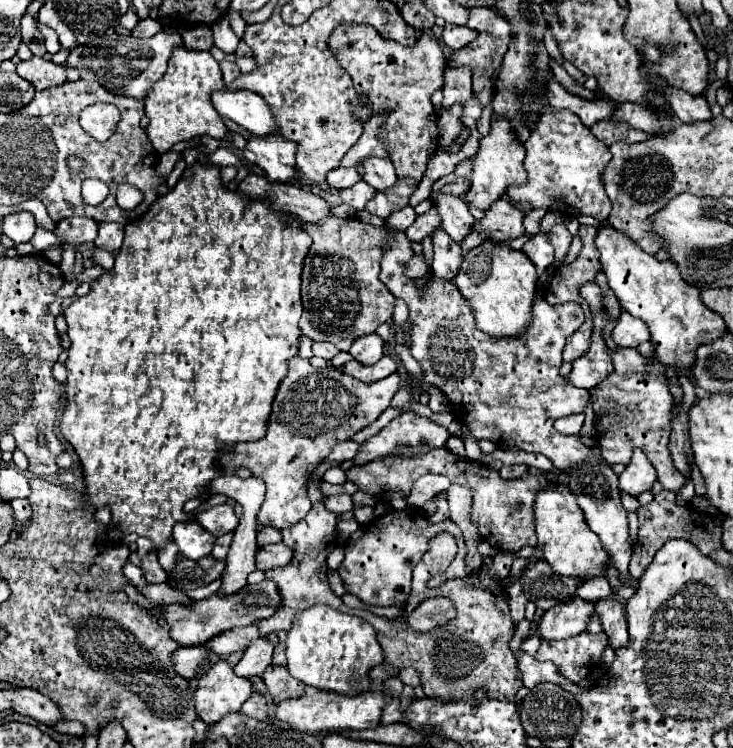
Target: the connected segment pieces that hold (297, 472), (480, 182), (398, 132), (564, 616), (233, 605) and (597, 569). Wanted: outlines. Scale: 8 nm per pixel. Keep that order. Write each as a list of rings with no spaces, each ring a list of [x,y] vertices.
[[[292,357],[288,365],[288,375],[280,383],[272,403],[266,437],[252,443],[238,443],[232,451],[222,451],[218,457],[222,473],[234,473],[244,465],[254,477],[266,483],[266,501],[262,513],[258,513],[258,523],[276,529],[294,525],[308,515],[312,503],[304,501],[306,481],[312,477],[316,465],[326,459],[338,441],[368,427],[388,409],[400,379],[394,373],[374,385],[366,385],[354,381],[354,377],[346,377],[340,369],[316,369],[302,357]]]
[[[494,115],[490,135],[480,139],[480,149],[478,149],[474,161],[472,161],[472,165],[474,165],[471,171],[472,187],[464,195],[464,199],[468,203],[488,211],[490,205],[494,201],[498,201],[508,191],[508,187],[526,183],[526,171],[522,167],[522,161],[524,161],[524,147],[518,143],[514,133],[510,133],[508,119]]]
[[[342,23],[332,31],[328,47],[336,55],[342,69],[346,69],[346,73],[352,75],[354,89],[362,97],[366,97],[366,103],[356,107],[354,119],[366,123],[370,117],[386,113],[386,121],[380,127],[380,141],[388,147],[390,161],[394,163],[398,175],[398,185],[384,191],[376,191],[374,199],[370,199],[366,205],[368,213],[386,219],[394,211],[408,205],[408,199],[416,189],[410,185],[418,185],[422,181],[426,165],[438,149],[436,111],[434,105],[430,103],[430,95],[442,87],[444,51],[438,45],[438,41],[426,33],[416,41],[414,47],[404,47],[382,37],[370,25],[350,23]]]
[[[576,595],[570,603],[552,607],[542,615],[538,635],[542,639],[560,639],[586,631],[586,625],[594,615],[594,605],[596,601],[584,601]]]
[[[264,579],[258,585],[246,585],[244,589],[240,589],[238,593],[234,593],[230,597],[212,595],[202,601],[192,601],[190,607],[168,605],[162,609],[154,609],[154,613],[166,617],[166,621],[170,625],[170,633],[178,645],[190,647],[190,645],[202,645],[208,639],[212,639],[218,633],[224,633],[232,627],[246,627],[246,625],[252,625],[254,621],[268,619],[268,617],[276,615],[276,611],[280,607],[282,607],[282,597],[278,593],[278,585],[270,579]]]
[[[548,485],[542,493],[536,497],[534,505],[536,513],[536,535],[538,535],[538,549],[544,551],[544,559],[550,563],[554,573],[562,577],[574,577],[580,579],[580,583],[606,575],[606,563],[608,553],[598,541],[598,535],[592,533],[592,529],[586,525],[586,519],[582,517],[574,493],[566,489],[564,485],[554,487]]]

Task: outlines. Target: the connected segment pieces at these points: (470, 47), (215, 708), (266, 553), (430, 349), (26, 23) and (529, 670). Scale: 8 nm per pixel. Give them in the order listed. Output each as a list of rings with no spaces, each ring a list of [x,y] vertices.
[[[474,7],[470,9],[470,19],[468,19],[468,27],[478,31],[478,37],[474,41],[470,41],[466,47],[462,47],[460,51],[452,51],[448,65],[450,67],[460,67],[460,65],[468,65],[472,69],[472,91],[474,95],[480,99],[480,83],[476,81],[490,81],[490,77],[496,73],[496,69],[502,63],[504,53],[508,51],[508,43],[510,43],[510,25],[504,17],[500,17],[494,9],[480,9]]]
[[[218,661],[208,669],[206,677],[200,677],[198,681],[194,691],[196,713],[206,725],[214,725],[224,715],[240,711],[252,691],[248,679],[238,677],[226,661]]]
[[[276,543],[276,545],[264,545],[258,549],[256,553],[256,569],[260,571],[268,571],[274,567],[282,567],[288,565],[292,559],[292,549],[286,547],[284,543]]]
[[[386,225],[388,231],[388,243],[382,257],[382,269],[380,269],[380,281],[390,289],[394,297],[400,297],[406,301],[410,315],[410,351],[412,357],[422,367],[422,383],[438,387],[452,409],[458,413],[458,421],[468,427],[470,435],[474,439],[488,439],[494,445],[502,449],[522,449],[528,453],[542,453],[546,455],[556,469],[570,469],[590,457],[590,449],[580,443],[576,435],[562,435],[554,429],[554,421],[558,417],[566,417],[572,413],[584,413],[590,393],[586,389],[576,389],[570,385],[564,377],[560,377],[558,369],[562,365],[562,349],[566,339],[584,323],[584,311],[578,303],[562,303],[562,305],[550,305],[546,299],[538,297],[534,301],[534,319],[524,331],[524,335],[516,339],[492,339],[486,333],[478,331],[474,327],[474,315],[462,293],[456,289],[452,281],[436,281],[432,279],[426,289],[418,289],[412,279],[404,277],[404,267],[414,255],[410,249],[410,239],[404,231],[394,229]]]
[[[26,13],[22,17],[22,41],[28,45],[28,49],[34,53],[34,55],[44,55],[46,49],[44,49],[44,37],[42,33],[38,31],[36,27],[36,21],[30,13]]]
[[[520,651],[516,653],[516,661],[518,661],[518,669],[522,673],[522,683],[524,687],[532,689],[536,687],[538,683],[544,683],[544,681],[550,681],[550,683],[558,683],[560,687],[564,687],[566,691],[570,693],[585,693],[585,687],[578,687],[574,685],[572,681],[568,681],[566,677],[558,675],[556,671],[556,665],[552,661],[540,662],[536,661],[532,655]]]

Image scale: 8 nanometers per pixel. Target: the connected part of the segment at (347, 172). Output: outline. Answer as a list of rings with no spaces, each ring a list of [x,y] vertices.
[[[338,167],[338,169],[334,169],[334,171],[328,173],[326,183],[328,183],[332,189],[346,189],[346,187],[354,185],[354,183],[360,181],[360,179],[362,179],[362,177],[360,177],[360,173],[356,171],[356,167],[350,167],[350,169]]]

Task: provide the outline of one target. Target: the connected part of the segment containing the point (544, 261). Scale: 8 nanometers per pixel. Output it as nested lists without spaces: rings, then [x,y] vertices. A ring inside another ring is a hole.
[[[544,233],[530,237],[530,239],[524,243],[522,251],[526,251],[528,257],[532,257],[538,277],[541,276],[546,271],[546,267],[552,265],[552,261],[554,261],[554,257],[552,257],[554,249],[550,249],[550,243],[546,243],[546,235],[544,235]]]

